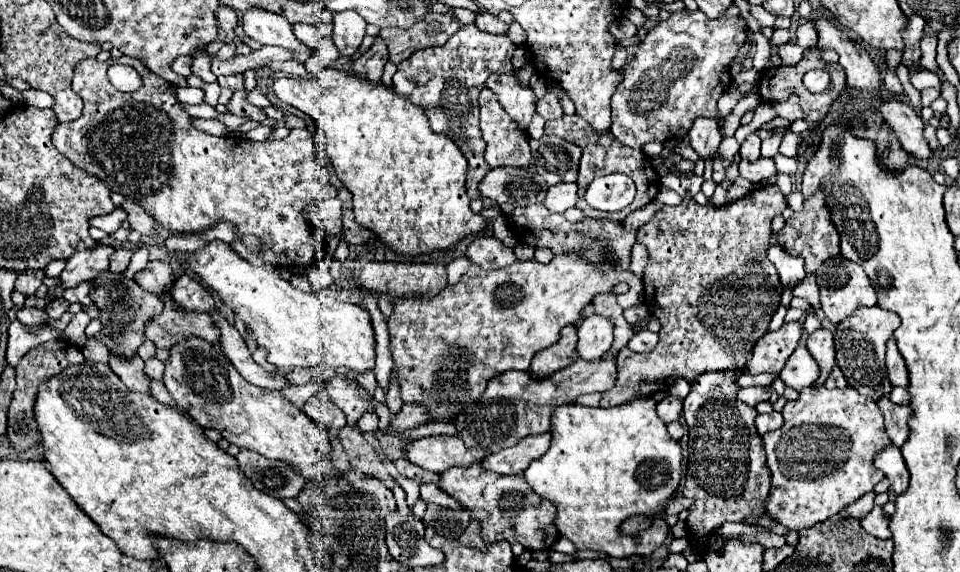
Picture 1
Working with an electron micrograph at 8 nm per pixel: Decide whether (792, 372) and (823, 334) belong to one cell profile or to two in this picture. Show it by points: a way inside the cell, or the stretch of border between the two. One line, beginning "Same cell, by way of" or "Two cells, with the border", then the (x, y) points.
Two cells, with the border (806, 347), (820, 367), (819, 378)

